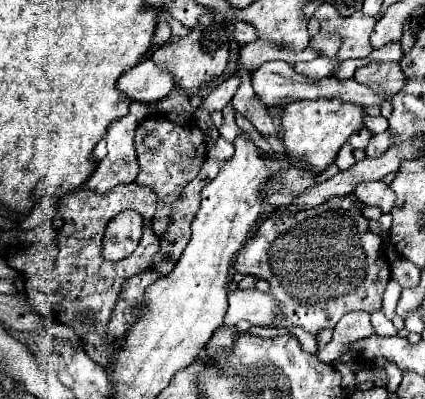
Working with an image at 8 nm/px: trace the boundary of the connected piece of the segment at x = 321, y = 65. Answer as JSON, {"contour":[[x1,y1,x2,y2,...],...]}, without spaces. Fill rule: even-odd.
{"contour":[[316,58,316,60,312,60,312,62,296,64,294,70,300,72,300,74,304,74,304,76,308,76,308,78,318,80,318,78,326,78,326,76,330,76,336,64,338,64,338,62,330,62,330,60,326,60,326,58]]}

